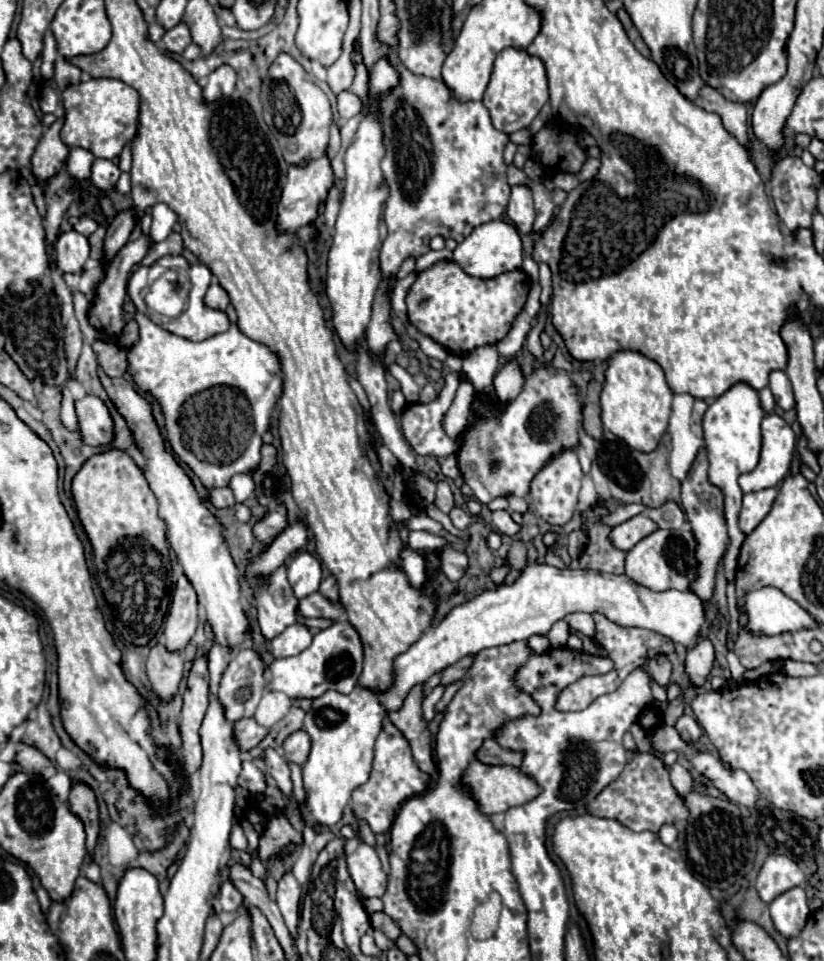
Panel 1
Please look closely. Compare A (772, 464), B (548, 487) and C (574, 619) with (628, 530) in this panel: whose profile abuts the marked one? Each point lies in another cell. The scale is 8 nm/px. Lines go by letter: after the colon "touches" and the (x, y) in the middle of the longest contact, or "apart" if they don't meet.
A: apart
B: apart
C: apart

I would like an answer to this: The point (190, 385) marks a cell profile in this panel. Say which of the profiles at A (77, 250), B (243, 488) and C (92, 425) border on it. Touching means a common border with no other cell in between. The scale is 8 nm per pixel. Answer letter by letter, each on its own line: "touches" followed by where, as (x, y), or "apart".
A: apart
B: touches (237, 474)
C: apart

